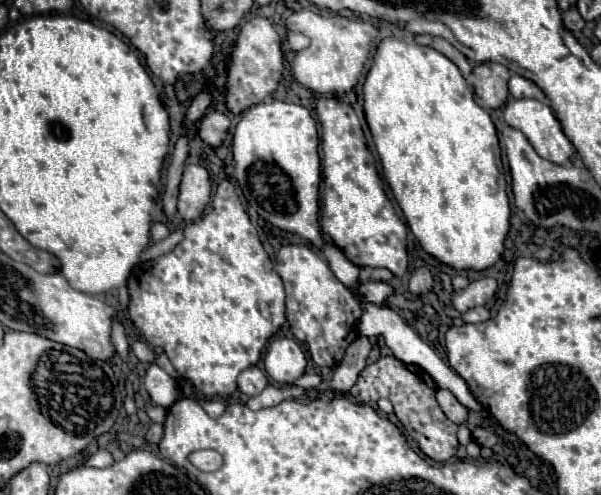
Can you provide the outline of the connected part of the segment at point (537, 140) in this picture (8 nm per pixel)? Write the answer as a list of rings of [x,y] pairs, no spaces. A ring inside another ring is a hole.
[[[512,99],[504,109],[504,119],[510,127],[526,135],[540,157],[556,165],[564,165],[574,153],[558,117],[546,103],[536,99]]]

